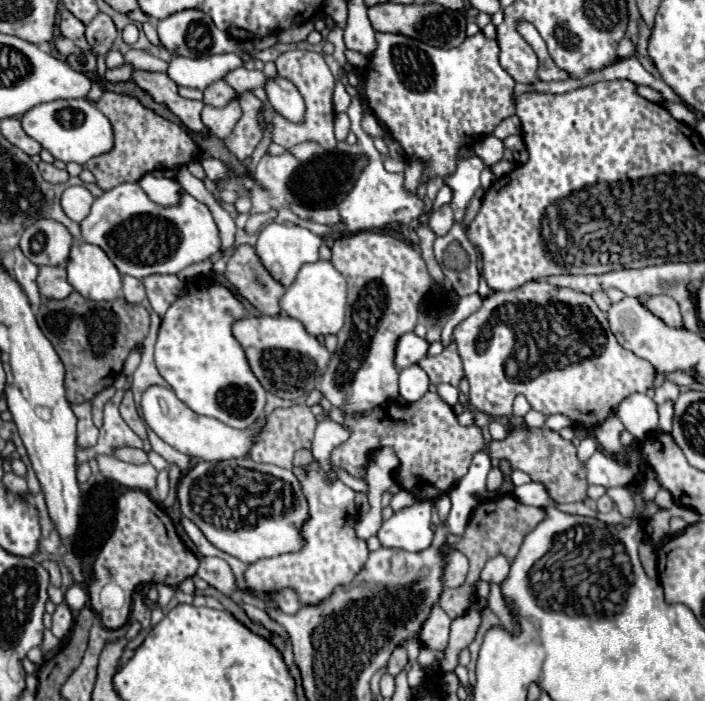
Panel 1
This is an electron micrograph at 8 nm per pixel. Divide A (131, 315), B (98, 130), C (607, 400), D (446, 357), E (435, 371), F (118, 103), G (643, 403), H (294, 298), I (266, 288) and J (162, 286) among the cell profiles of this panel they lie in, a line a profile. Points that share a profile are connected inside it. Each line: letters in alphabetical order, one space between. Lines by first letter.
A
B
C
D E
F
G
H
I
J

